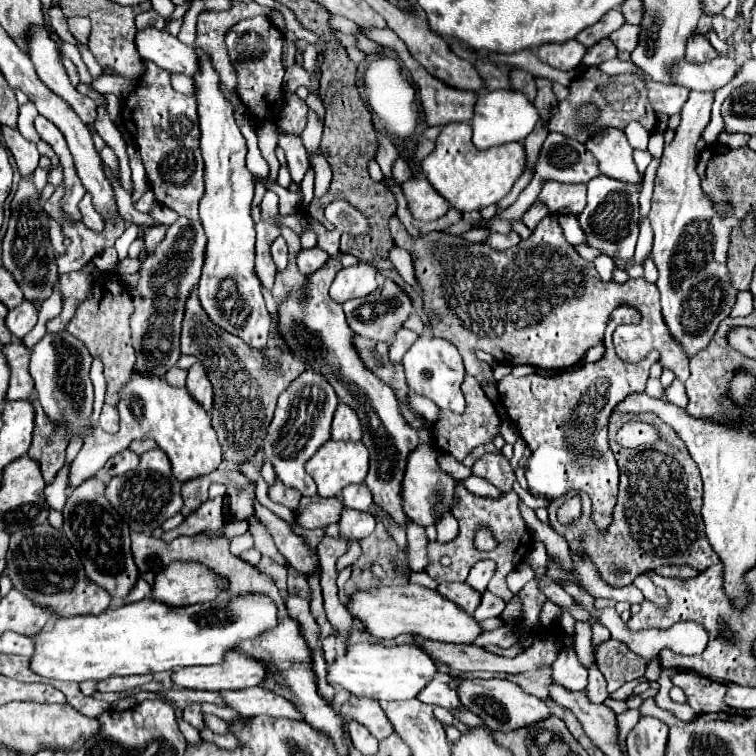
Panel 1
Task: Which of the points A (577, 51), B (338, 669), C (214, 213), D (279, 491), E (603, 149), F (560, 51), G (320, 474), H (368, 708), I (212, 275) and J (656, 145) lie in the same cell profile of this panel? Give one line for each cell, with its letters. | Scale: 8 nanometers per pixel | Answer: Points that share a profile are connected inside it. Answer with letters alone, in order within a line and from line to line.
A F
B
C I
D
E
G
H
J

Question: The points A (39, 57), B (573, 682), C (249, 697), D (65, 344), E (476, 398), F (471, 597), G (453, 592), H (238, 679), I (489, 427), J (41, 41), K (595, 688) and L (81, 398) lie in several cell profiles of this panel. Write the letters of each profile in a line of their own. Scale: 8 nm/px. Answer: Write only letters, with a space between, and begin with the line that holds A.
A J
B
C
D L
E I
F G
H
K

